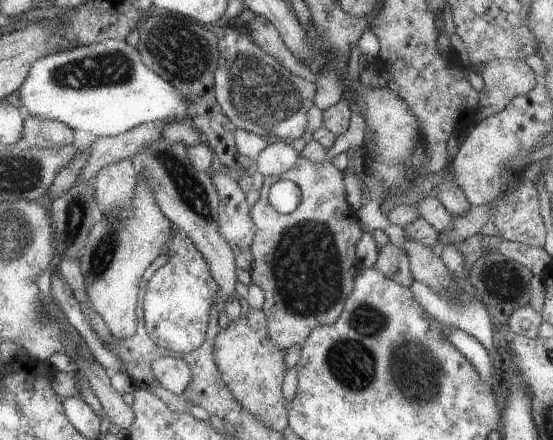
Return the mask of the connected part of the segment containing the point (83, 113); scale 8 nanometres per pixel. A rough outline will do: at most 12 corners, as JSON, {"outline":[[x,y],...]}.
{"outline":[[125,41],[36,59],[26,116],[96,137],[188,121]]}

